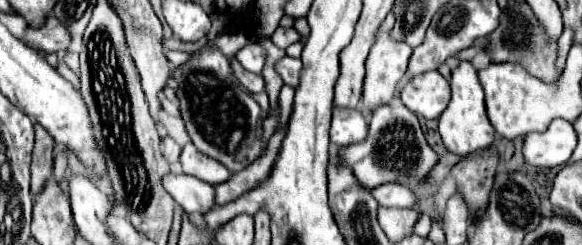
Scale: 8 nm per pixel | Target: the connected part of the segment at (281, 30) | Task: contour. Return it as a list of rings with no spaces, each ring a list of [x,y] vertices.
[[[277,27],[275,33],[271,35],[271,41],[279,47],[279,49],[287,49],[291,43],[297,43],[301,39],[301,35],[297,33],[295,27]]]

